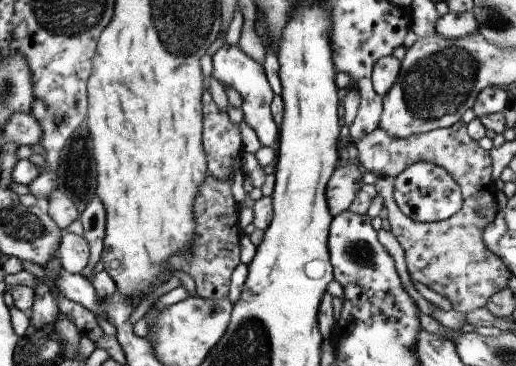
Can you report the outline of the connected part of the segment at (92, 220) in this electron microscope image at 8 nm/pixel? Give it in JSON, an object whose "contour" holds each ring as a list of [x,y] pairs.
{"contour":[[[97,195],[89,201],[83,213],[80,213],[80,220],[85,230],[82,236],[90,249],[89,263],[80,275],[91,280],[92,269],[101,259],[106,229],[105,207]]]}

